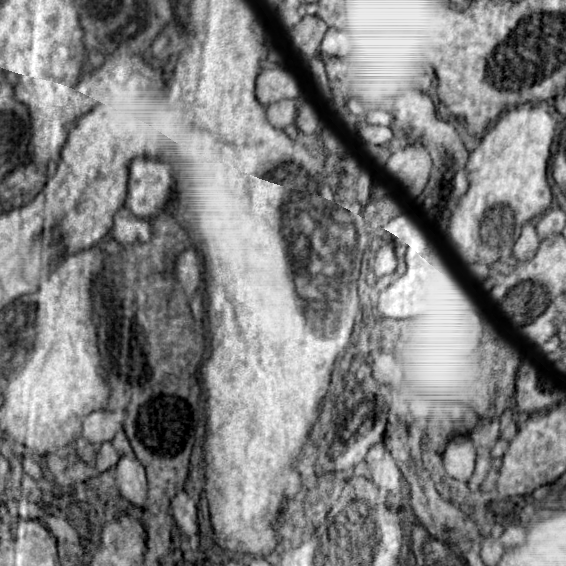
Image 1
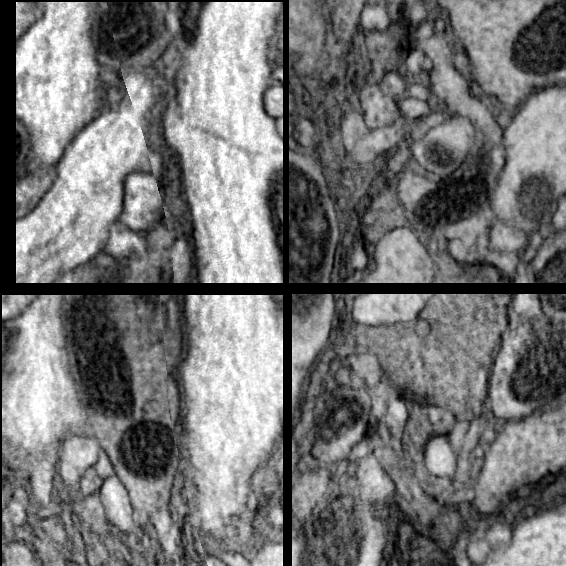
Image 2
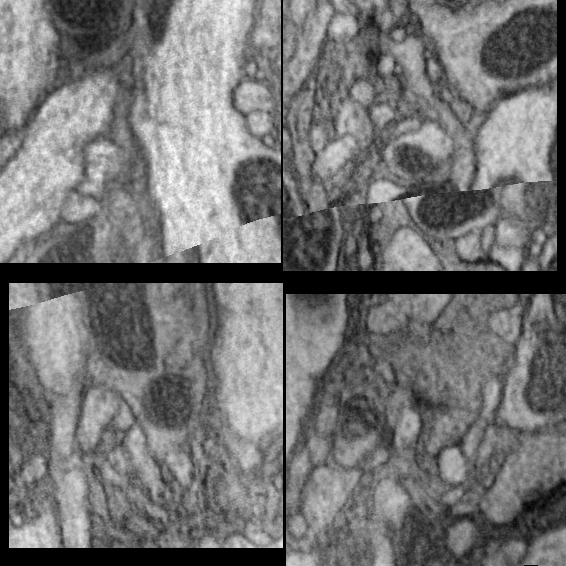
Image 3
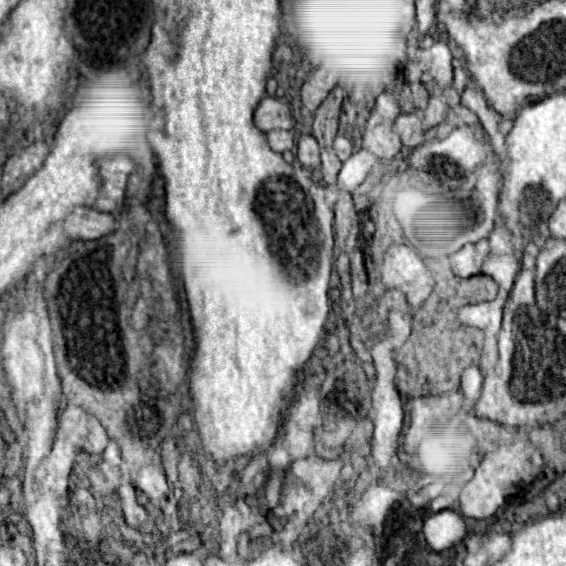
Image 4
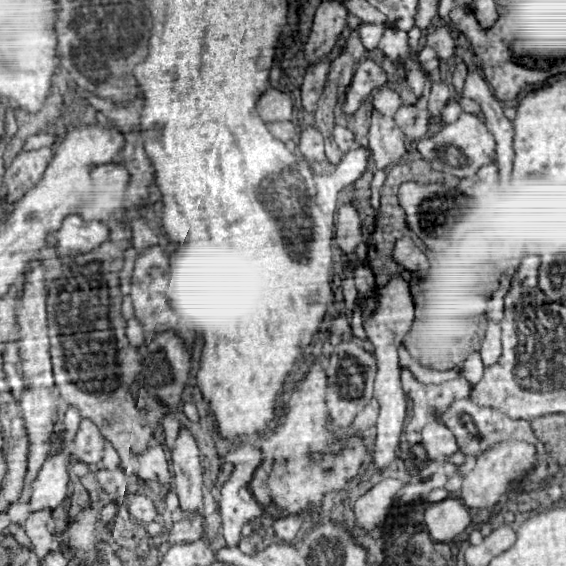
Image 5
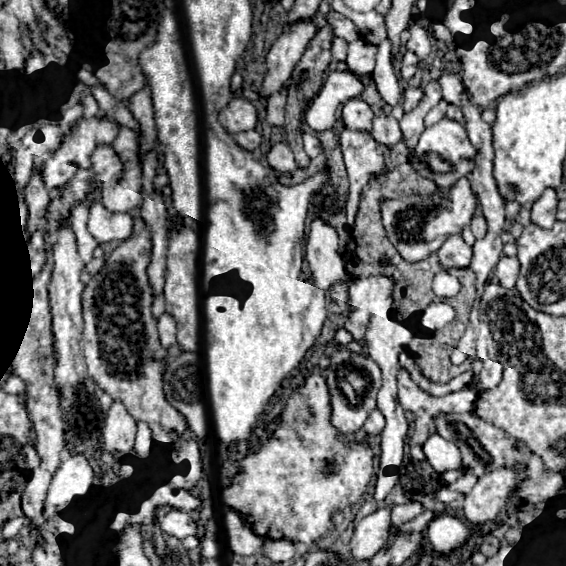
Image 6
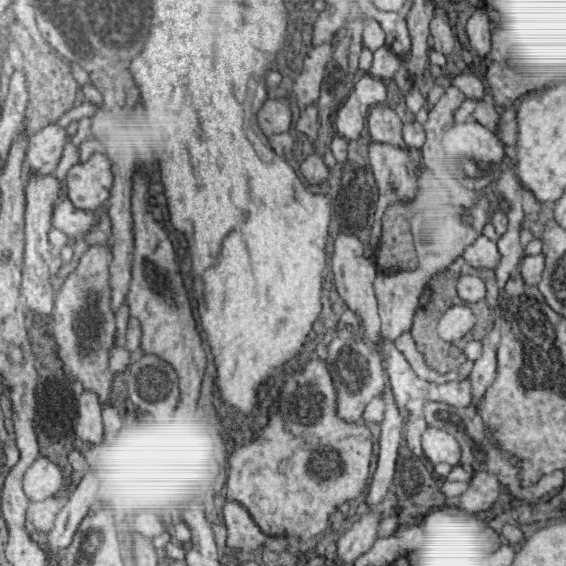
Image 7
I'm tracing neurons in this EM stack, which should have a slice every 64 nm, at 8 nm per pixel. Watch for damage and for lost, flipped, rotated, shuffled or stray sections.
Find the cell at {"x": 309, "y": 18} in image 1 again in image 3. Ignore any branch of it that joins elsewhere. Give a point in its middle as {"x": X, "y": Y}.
{"x": 292, "y": 79}

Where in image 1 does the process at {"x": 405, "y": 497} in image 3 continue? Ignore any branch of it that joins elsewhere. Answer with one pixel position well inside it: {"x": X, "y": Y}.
{"x": 389, "y": 479}

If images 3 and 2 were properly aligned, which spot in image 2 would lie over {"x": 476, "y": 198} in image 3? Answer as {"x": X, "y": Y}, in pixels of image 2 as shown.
{"x": 472, "y": 199}

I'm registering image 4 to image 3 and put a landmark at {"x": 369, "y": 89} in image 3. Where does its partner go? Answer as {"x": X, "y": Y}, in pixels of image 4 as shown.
{"x": 396, "y": 98}

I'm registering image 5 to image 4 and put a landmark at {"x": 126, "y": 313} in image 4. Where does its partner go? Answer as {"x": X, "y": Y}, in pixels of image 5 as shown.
{"x": 124, "y": 324}

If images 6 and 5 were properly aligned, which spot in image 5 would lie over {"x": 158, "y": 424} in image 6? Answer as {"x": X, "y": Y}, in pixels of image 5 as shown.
{"x": 124, "y": 433}

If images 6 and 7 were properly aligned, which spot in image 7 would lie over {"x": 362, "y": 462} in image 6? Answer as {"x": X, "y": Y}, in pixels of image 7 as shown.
{"x": 358, "y": 456}

